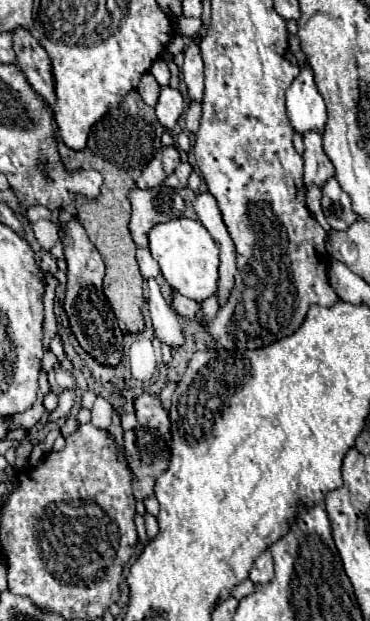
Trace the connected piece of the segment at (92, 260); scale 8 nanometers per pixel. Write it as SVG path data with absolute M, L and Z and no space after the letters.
M71 219L65 225L65 259L67 259L67 293L65 293L65 313L69 317L69 327L85 353L89 353L97 363L107 367L117 367L123 357L123 331L119 329L117 317L103 293L105 263L99 251L93 247L81 223Z

